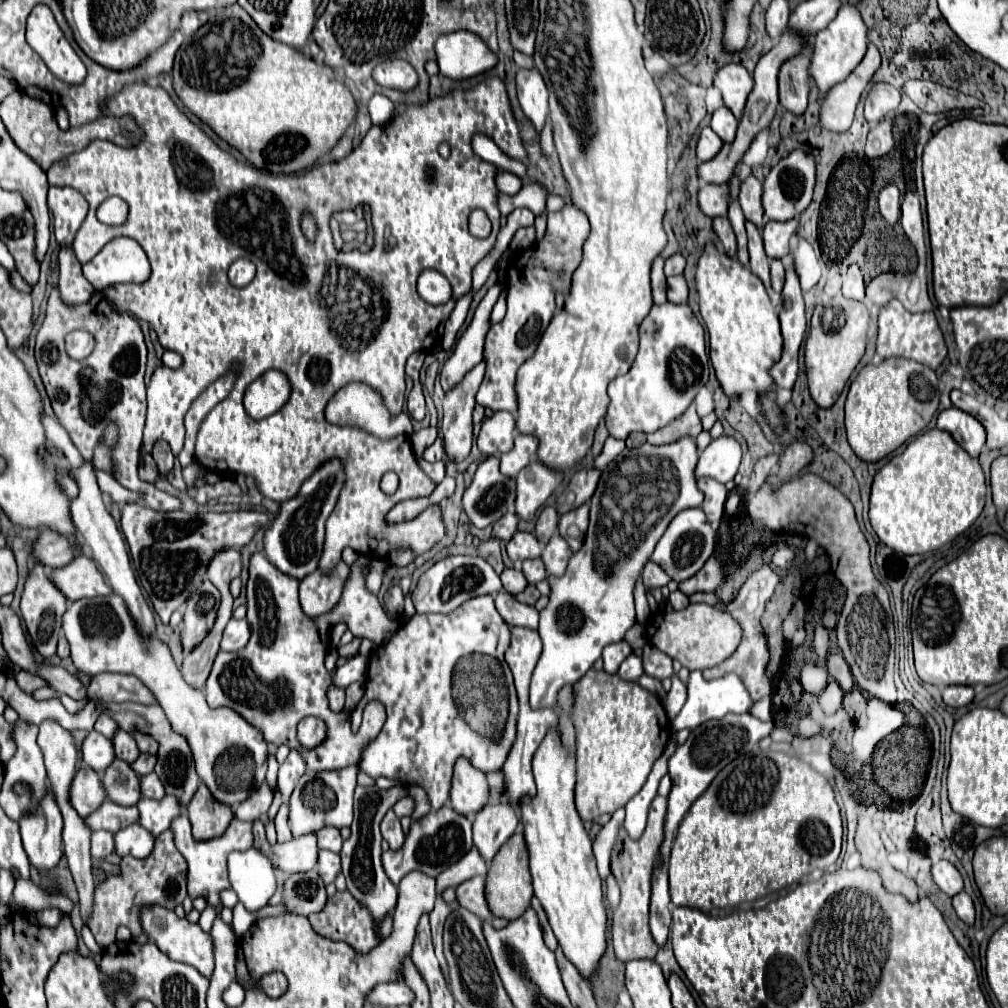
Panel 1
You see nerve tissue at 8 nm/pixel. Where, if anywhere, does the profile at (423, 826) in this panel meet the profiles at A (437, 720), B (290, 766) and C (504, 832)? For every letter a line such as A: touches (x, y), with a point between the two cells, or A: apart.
A: touches (439, 808)
B: apart
C: touches (472, 831)

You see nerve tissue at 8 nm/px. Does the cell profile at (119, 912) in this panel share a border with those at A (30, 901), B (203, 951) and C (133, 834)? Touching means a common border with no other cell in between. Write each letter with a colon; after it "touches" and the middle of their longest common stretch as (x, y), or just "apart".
A: apart
B: touches (150, 905)
C: touches (140, 858)

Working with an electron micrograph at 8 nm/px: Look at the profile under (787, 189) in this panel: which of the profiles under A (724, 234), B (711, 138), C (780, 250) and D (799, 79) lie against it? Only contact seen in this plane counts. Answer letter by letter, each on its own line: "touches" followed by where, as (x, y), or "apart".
A: apart
B: apart
C: touches (780, 220)
D: apart

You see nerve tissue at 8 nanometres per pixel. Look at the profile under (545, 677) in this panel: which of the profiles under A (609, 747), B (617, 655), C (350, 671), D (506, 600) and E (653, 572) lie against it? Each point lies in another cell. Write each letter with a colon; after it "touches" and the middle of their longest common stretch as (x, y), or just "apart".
A: touches (575, 733)
B: touches (610, 644)
C: apart
D: touches (538, 620)
E: touches (643, 567)

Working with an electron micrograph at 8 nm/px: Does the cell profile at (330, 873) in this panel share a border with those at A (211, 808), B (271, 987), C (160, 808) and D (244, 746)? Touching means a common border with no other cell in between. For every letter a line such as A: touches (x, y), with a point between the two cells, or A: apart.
A: apart
B: apart
C: apart
D: apart

